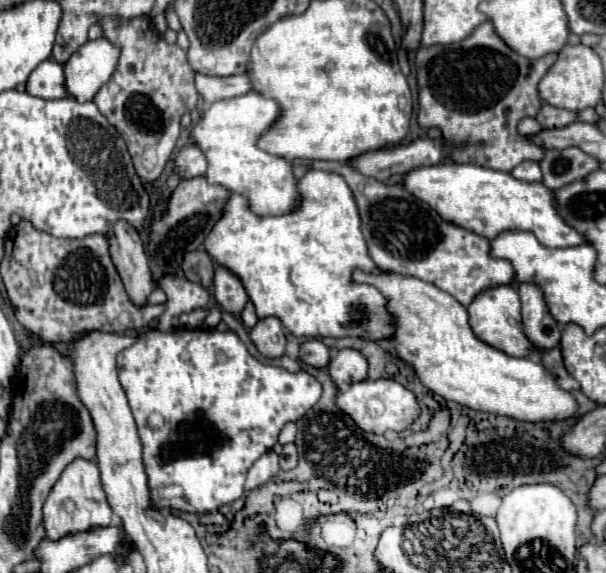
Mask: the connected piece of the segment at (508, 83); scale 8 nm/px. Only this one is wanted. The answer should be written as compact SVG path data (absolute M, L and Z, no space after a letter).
M484 22L462 42L448 44L448 46L430 46L430 48L422 46L416 54L416 78L420 86L418 124L424 128L438 126L444 140L454 140L454 144L462 144L462 148L458 148L458 152L450 156L450 160L456 164L478 164L484 168L510 172L524 160L542 160L546 148L534 144L526 136L520 138L516 126L522 118L536 116L538 108L542 108L538 82L552 68L556 58L558 58L556 54L546 54L538 60L530 60L516 54L496 34L492 22Z

